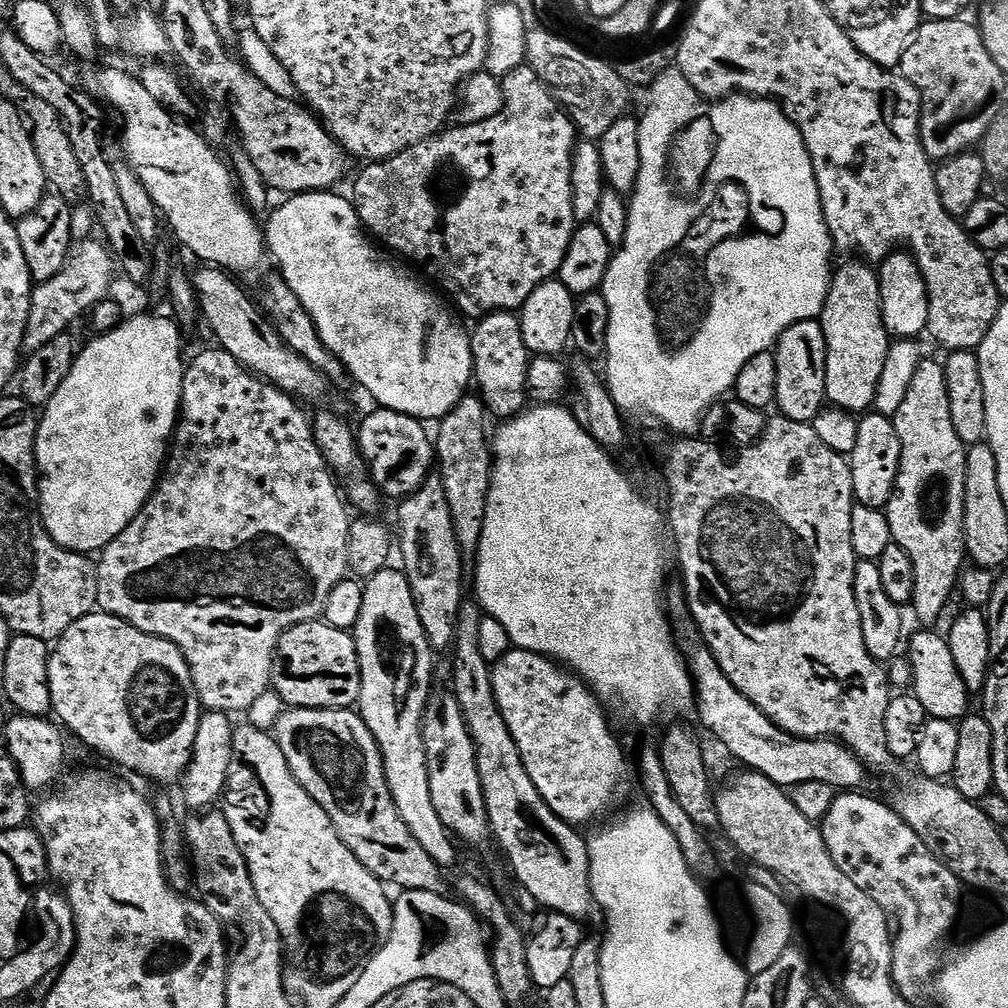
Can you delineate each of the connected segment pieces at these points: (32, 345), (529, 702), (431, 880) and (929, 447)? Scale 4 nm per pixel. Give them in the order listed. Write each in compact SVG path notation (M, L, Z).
M100 238L79 243L69 255L68 263L50 282L36 284L32 289L30 318L24 331L23 351L31 354L54 338L67 333L79 316L87 317L101 300L109 299L112 279L118 276L118 264L111 248Z
M513 647L501 660L495 661L491 669L494 698L518 746L526 774L530 774L534 786L538 786L538 794L542 794L558 818L573 826L588 824L595 816L602 815L615 802L616 796L620 800L627 798L628 764L624 761L624 752L604 717L605 705L579 676L547 656L517 647Z
M288 708L274 727L274 735L296 781L326 810L342 842L370 874L396 890L445 895L442 870L422 850L394 806L380 747L359 711Z
M921 359L918 370L914 370L914 379L902 406L898 406L892 417L902 442L900 473L894 486L894 494L887 506L890 534L893 544L902 546L914 562L914 598L911 607L916 608L916 616L921 625L932 626L944 612L952 592L957 591L958 577L966 564L964 550L964 503L966 502L966 445L954 431L954 421L950 418L950 394L946 394L946 374L944 365L938 359Z

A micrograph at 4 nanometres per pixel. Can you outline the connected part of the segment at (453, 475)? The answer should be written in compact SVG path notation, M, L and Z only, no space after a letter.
M466 394L439 421L437 432L434 432L435 459L438 461L438 475L446 490L446 502L450 502L450 518L454 518L454 534L458 540L461 554L464 555L464 571L472 574L476 571L476 555L482 542L482 530L486 522L486 506L488 505L488 488L492 484L492 465L494 452L490 447L490 432L484 429L486 409L479 395Z

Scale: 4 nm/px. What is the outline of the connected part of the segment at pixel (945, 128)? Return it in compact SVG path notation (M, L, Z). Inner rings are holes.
M957 18L921 23L900 59L900 75L920 91L920 141L934 162L975 149L992 121L991 115L976 115L1004 96L1006 73L990 58L979 27L966 21Z

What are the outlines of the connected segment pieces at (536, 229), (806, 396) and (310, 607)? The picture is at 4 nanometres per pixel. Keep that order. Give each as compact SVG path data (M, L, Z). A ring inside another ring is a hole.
M527 66L515 68L510 75L503 77L502 85L504 87L504 108L494 118L477 124L449 127L433 136L432 139L423 140L421 144L407 148L404 152L392 157L391 160L369 163L365 167L368 169L356 180L356 196L354 195L356 215L359 216L361 225L389 253L395 254L397 257L405 256L406 259L413 260L418 267L424 268L425 274L423 273L423 275L433 285L441 284L448 291L447 299L465 317L468 315L472 316L471 318L489 316L492 312L516 312L523 308L525 302L530 298L530 294L534 294L534 290L538 290L538 286L542 286L542 282L553 279L559 273L562 258L566 258L566 250L578 227L574 218L572 183L570 182L572 151L575 150L578 139L572 117L556 103L548 85L541 82L533 68Z
M819 319L803 320L790 326L776 341L774 355L778 366L778 390L776 391L775 407L778 409L779 415L803 424L815 421L818 413L823 412L826 407L826 338L822 334Z
M206 348L196 361L189 363L184 369L184 385L182 386L182 398L180 399L180 415L176 425L175 433L170 441L168 449L168 459L165 463L163 472L160 473L160 479L156 481L156 489L152 491L152 495L148 497L148 501L142 506L142 510L132 519L126 526L126 530L122 530L122 534L118 534L118 538L114 538L99 553L98 567L98 598L96 603L99 611L108 612L112 616L122 618L130 626L134 626L138 630L142 630L151 636L160 636L163 640L174 642L174 646L178 646L178 650L182 650L182 654L186 658L186 662L190 666L190 674L192 681L196 687L196 693L200 699L201 705L209 712L226 712L229 714L237 714L236 712L244 712L247 708L252 708L264 696L264 691L269 691L272 682L272 663L276 660L276 648L280 645L280 639L284 637L284 633L288 629L298 626L299 624L307 624L310 620L319 620L323 617L324 607L326 606L326 598L330 598L330 590L334 590L334 586L338 586L338 582L342 582L350 572L348 566L348 543L350 542L350 526L352 520L349 505L346 503L345 497L336 489L338 483L337 477L334 475L328 463L324 461L322 450L316 441L316 433L314 431L311 419L298 408L299 403L287 393L281 391L276 385L272 385L267 381L263 381L260 377L256 377L248 369L229 354L228 351L221 348Z

